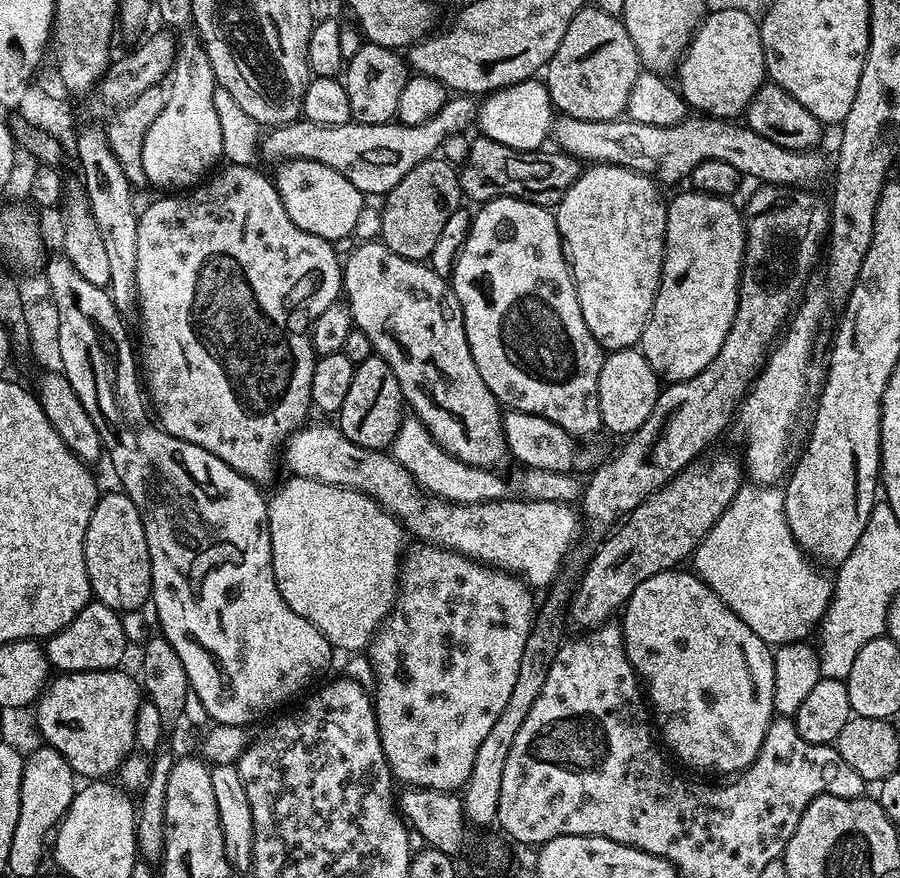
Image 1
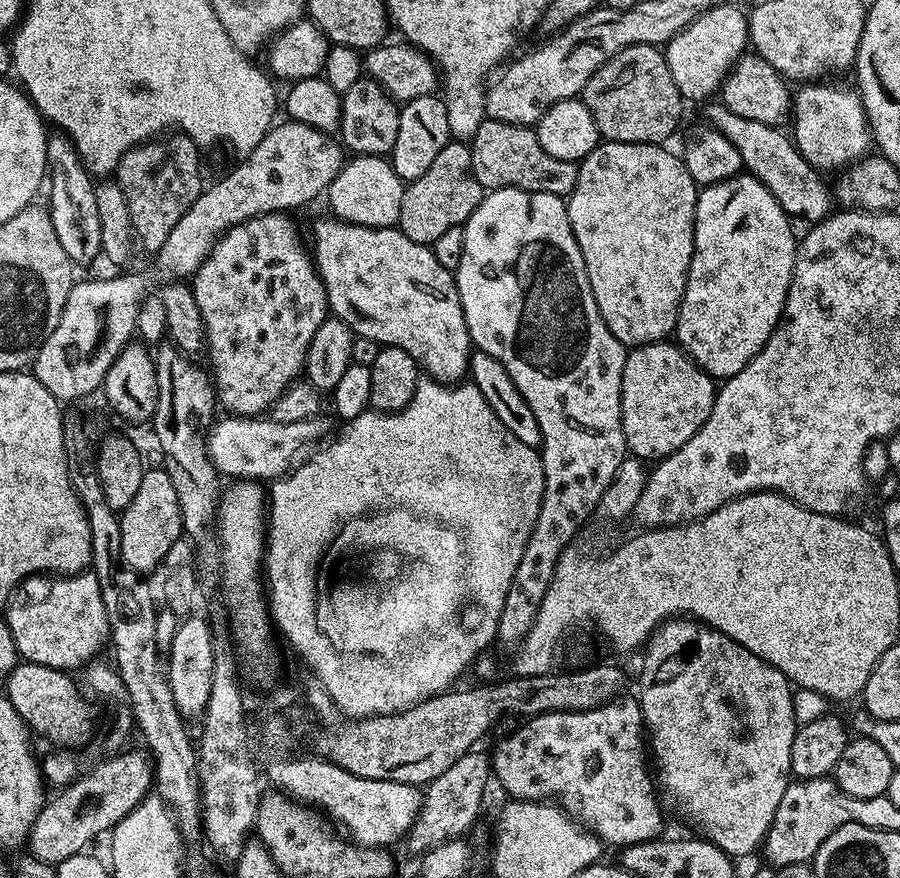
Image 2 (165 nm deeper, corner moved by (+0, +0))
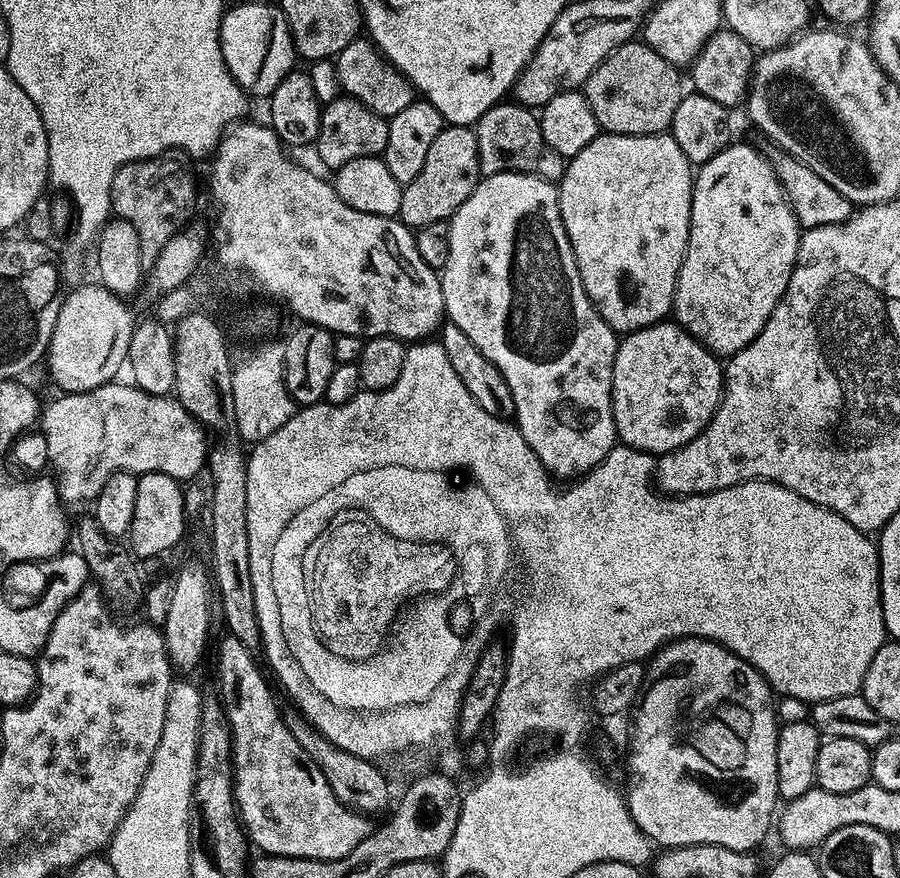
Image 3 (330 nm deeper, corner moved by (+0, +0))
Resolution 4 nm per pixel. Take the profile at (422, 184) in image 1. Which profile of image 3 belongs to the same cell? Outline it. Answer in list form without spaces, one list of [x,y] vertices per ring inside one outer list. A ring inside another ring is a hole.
[[[448,124],[430,145],[430,150],[426,154],[426,166],[418,170],[418,178],[403,185],[399,219],[413,230],[451,221],[458,206],[462,206],[462,202],[470,198],[470,194],[481,179],[478,138],[475,131],[463,124]]]

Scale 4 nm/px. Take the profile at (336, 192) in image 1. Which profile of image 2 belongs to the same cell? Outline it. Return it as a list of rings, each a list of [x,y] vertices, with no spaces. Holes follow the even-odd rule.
[[[357,155],[349,159],[328,184],[326,197],[337,221],[357,228],[387,228],[400,216],[400,202],[406,184],[384,156]]]

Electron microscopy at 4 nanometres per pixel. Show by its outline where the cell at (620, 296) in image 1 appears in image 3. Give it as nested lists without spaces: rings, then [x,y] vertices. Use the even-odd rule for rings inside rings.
[[[598,134],[576,156],[567,161],[564,174],[558,181],[560,193],[560,213],[566,234],[570,238],[570,246],[574,250],[574,258],[578,266],[578,274],[582,278],[582,286],[590,298],[590,302],[598,310],[598,314],[611,326],[617,334],[637,332],[651,324],[659,324],[664,315],[672,312],[672,303],[676,293],[678,274],[682,270],[684,255],[688,249],[690,234],[690,214],[692,213],[692,186],[694,183],[694,166],[682,154],[682,146],[670,134],[658,136],[623,136],[622,134]]]

